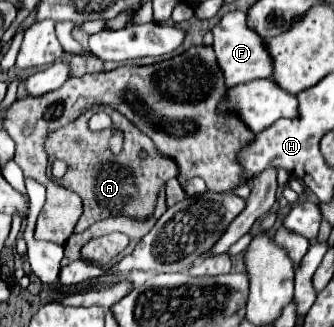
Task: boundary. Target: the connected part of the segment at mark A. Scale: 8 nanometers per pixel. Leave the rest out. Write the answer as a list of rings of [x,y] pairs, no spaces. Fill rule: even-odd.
[[[98,105],[98,107],[82,113],[74,123],[54,131],[50,135],[50,139],[46,141],[46,151],[48,151],[50,161],[62,159],[68,163],[68,171],[62,179],[58,179],[58,183],[62,183],[68,189],[74,189],[82,197],[84,215],[76,223],[76,231],[84,231],[84,229],[88,229],[88,225],[114,217],[114,215],[132,215],[138,219],[146,219],[154,209],[160,187],[168,179],[178,177],[176,163],[170,157],[160,155],[156,145],[144,133],[140,133],[124,115],[120,115],[118,111],[114,111],[112,107],[106,107],[106,105],[104,107]],[[98,111],[108,113],[112,117],[114,125],[118,129],[122,129],[124,149],[120,155],[112,155],[108,149],[108,137],[112,133],[112,129],[104,129],[98,133],[88,129],[90,117]],[[140,149],[144,149],[148,153],[144,159],[138,157]]]

